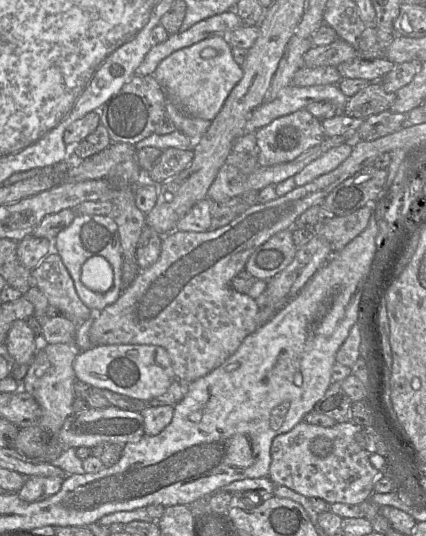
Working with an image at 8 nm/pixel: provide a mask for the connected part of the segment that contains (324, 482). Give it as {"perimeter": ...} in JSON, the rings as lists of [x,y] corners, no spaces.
{"perimeter":[[[304,420],[299,422],[290,431],[279,434],[273,439],[271,444],[271,449],[270,449],[271,464],[270,464],[270,470],[269,470],[269,478],[274,484],[286,486],[308,498],[312,498],[312,497],[321,498],[329,502],[330,504],[344,503],[349,505],[355,505],[355,504],[360,504],[365,500],[368,500],[372,495],[372,493],[374,492],[373,491],[374,483],[378,478],[378,476],[381,475],[381,473],[372,465],[371,459],[370,459],[370,453],[366,451],[366,449],[359,444],[359,437],[357,442],[357,434],[361,432],[363,429],[365,429],[366,427],[370,427],[370,426],[360,426],[352,421],[336,423],[332,427],[323,427],[323,426],[310,424]]]}

